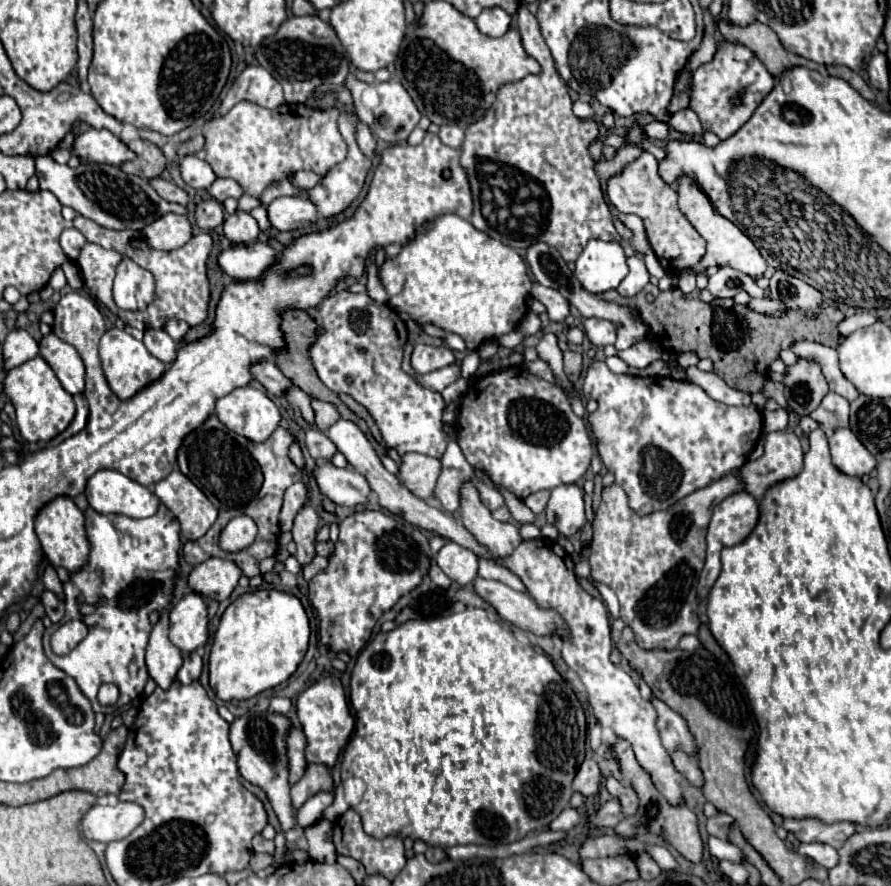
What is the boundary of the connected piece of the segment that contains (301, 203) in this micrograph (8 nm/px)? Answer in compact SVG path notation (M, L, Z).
M282 196L282 198L276 198L268 206L268 218L276 230L288 232L288 230L300 230L300 228L314 226L320 214L314 202L306 196L302 198Z

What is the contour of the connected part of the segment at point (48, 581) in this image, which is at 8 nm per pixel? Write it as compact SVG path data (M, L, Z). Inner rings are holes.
M46 572L44 578L42 578L42 582L44 582L46 590L52 590L58 598L64 598L64 596L62 596L62 582L58 580L56 572Z

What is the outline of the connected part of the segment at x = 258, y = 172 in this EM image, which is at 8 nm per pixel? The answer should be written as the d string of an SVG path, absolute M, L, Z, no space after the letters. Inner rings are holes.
M238 102L226 116L204 124L206 144L198 156L206 160L218 178L236 180L244 194L260 198L264 190L300 170L324 176L346 158L346 142L338 132L340 110L312 108L306 104L284 104L268 110L254 102Z

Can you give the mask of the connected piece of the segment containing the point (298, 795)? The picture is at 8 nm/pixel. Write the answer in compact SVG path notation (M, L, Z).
M318 764L306 766L306 774L302 776L302 780L298 780L298 784L292 786L292 792L290 792L294 812L298 812L300 806L316 792L320 792L320 790L334 792L334 789L333 779L328 768L318 766Z

